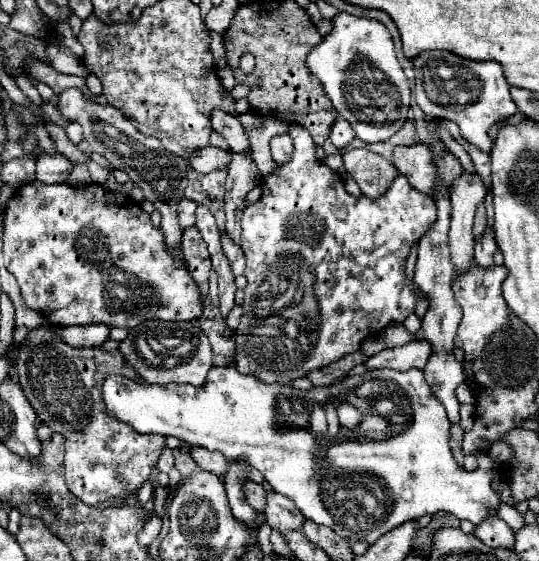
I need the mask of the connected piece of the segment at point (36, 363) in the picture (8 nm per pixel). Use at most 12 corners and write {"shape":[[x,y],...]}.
{"shape":[[46,320],[18,382],[66,438],[84,504],[136,494],[164,436],[108,414],[102,380],[142,378],[122,352],[72,348]]}

